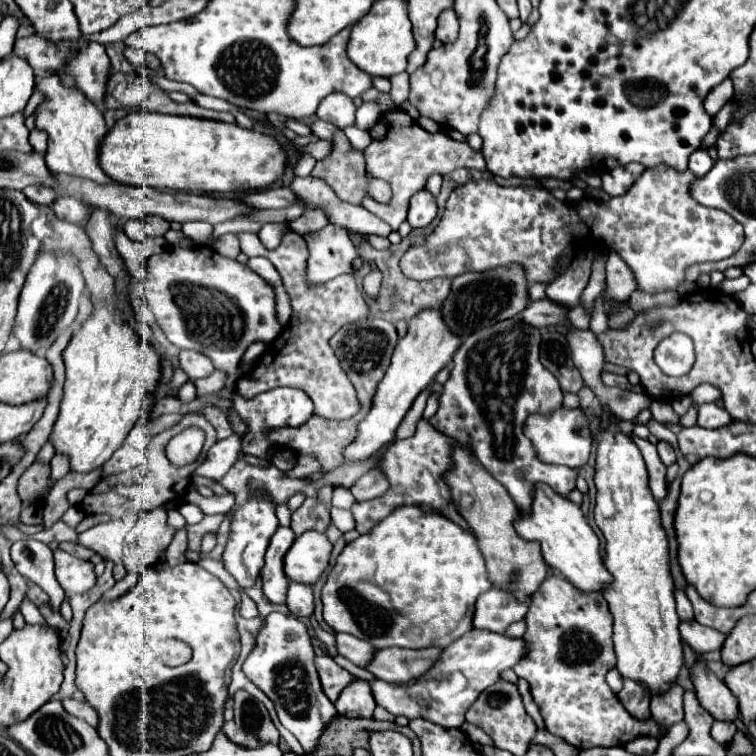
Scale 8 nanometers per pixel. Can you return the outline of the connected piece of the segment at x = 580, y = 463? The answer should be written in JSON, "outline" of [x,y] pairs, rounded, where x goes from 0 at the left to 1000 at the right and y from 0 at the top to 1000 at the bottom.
{"outline":[[[741,538],[738,544],[720,549],[720,546],[704,546],[693,557],[693,575],[704,583],[712,607],[728,615],[746,615],[754,620],[767,620],[778,612],[783,599],[783,575],[778,565],[778,554],[770,541],[749,541]]]}

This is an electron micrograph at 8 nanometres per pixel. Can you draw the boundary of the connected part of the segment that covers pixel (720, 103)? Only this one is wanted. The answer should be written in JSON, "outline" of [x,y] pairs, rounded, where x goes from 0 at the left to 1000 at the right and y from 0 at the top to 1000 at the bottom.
{"outline":[[[960,104],[955,112],[944,115],[944,118],[934,126],[934,131],[931,131],[934,147],[944,155],[944,152],[963,136],[963,131],[966,131],[968,126],[971,126],[971,112],[968,112],[966,104]]]}

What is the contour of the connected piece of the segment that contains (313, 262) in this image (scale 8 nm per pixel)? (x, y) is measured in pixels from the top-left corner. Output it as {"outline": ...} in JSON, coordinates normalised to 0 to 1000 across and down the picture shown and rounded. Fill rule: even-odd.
{"outline":[[[431,298],[418,308],[402,311],[407,324],[407,369],[431,374],[452,361],[466,361],[466,345],[474,340],[460,306],[447,298]]]}

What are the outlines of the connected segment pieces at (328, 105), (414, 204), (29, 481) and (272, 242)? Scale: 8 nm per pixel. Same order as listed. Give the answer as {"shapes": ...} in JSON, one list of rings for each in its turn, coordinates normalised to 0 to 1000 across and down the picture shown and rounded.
{"shapes":[[[[439,123],[431,131],[426,131],[426,136],[421,139],[418,155],[439,163],[447,171],[455,171],[455,168],[468,165],[468,149],[471,149],[471,142],[463,128]]],[[[558,250],[545,258],[542,263],[542,279],[540,279],[540,295],[545,300],[563,300],[577,287],[577,263],[569,258],[569,253]]],[[[40,615],[24,636],[24,655],[34,668],[42,668],[63,647],[66,615]]],[[[354,295],[341,306],[341,313],[352,329],[362,329],[370,324],[376,308],[378,308],[378,300],[373,295]]]]}

